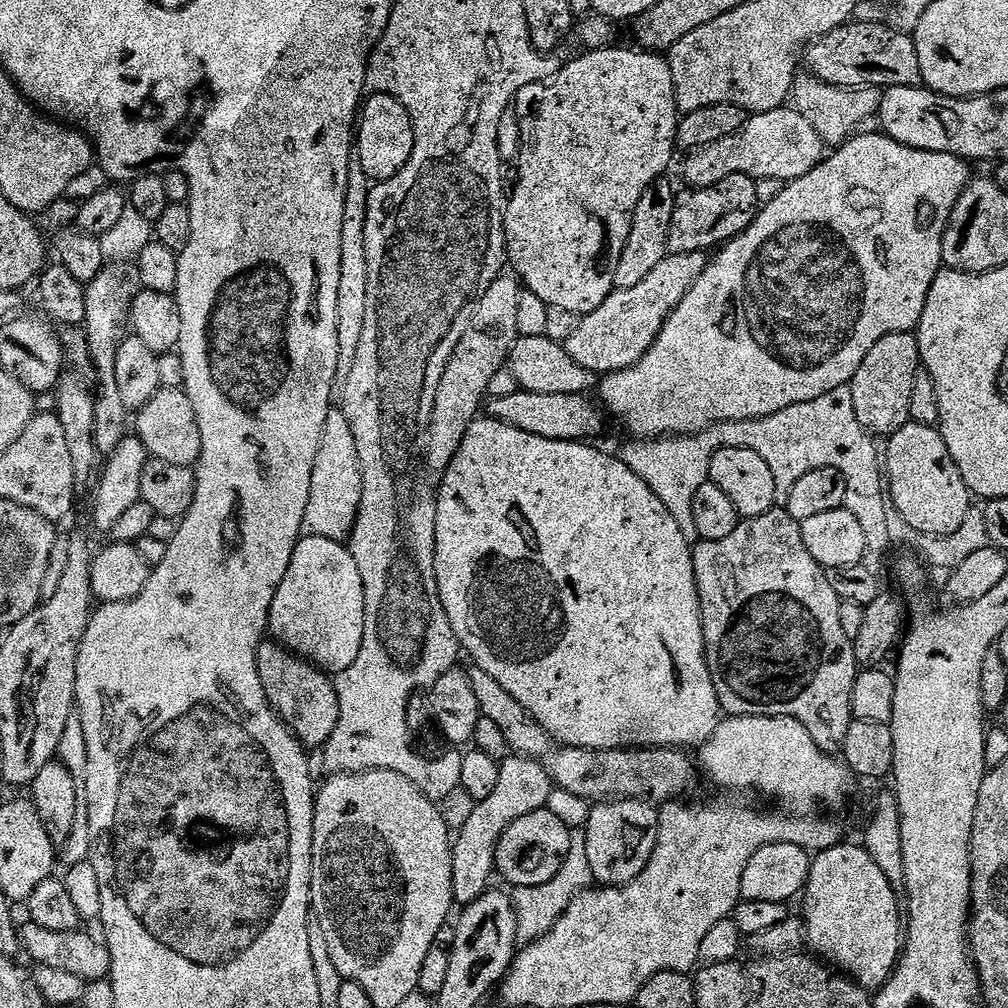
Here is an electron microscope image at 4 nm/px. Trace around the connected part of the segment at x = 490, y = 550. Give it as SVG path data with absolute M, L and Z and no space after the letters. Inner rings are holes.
M478 418L466 430L466 438L462 438L462 446L458 454L450 462L450 466L444 472L439 481L440 493L436 496L434 507L436 510L436 581L442 598L442 606L450 618L450 626L454 630L456 639L459 640L461 649L472 655L472 664L477 668L486 670L494 682L499 682L515 700L533 716L537 723L551 734L553 740L569 748L679 748L692 750L697 746L703 746L714 734L714 730L720 725L722 709L720 699L716 693L716 687L712 681L712 675L708 669L708 653L704 647L704 618L700 610L700 591L696 585L694 574L694 562L692 561L693 545L684 537L678 522L662 506L658 494L630 470L630 466L624 464L619 455L607 456L604 452L592 448L591 443L577 442L574 440L547 440L534 434L526 434L526 430L518 430L501 420L491 418Z

